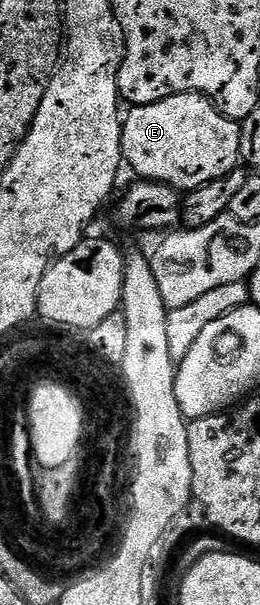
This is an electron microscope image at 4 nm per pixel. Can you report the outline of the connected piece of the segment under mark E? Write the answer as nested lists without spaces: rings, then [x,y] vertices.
[[[186,92],[152,104],[136,104],[123,121],[123,158],[136,177],[190,190],[227,176],[240,163],[239,124],[222,116],[210,99]]]

